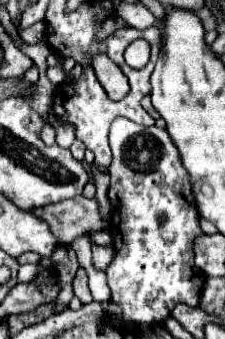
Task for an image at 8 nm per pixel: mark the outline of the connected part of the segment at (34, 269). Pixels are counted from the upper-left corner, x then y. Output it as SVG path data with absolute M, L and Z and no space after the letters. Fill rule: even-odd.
M23 264L19 268L19 282L37 282L39 266L37 264Z

